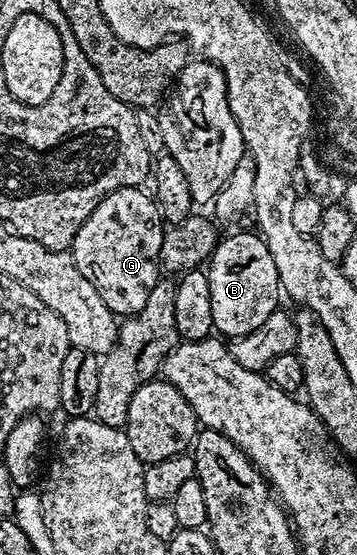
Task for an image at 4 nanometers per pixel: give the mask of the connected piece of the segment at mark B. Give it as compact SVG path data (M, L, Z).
M253 231L226 234L219 239L205 269L210 287L214 327L223 337L237 338L252 334L279 307L280 285L276 264L261 236Z

